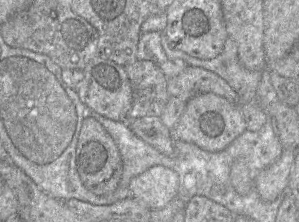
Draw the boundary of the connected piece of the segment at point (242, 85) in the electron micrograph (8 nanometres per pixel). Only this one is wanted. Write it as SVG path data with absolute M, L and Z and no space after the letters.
M165 34L161 35L162 46L168 59L181 59L187 65L200 67L214 72L223 78L237 93L239 105L243 103L257 102L257 88L261 80L262 72L249 71L239 62L235 42L228 38L223 51L213 59L200 59L187 53L172 49Z

